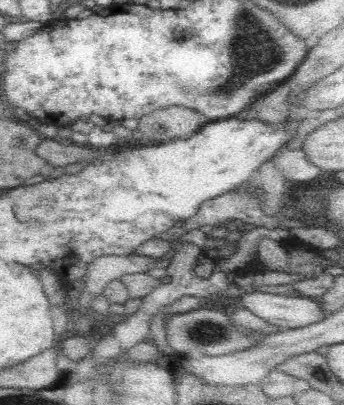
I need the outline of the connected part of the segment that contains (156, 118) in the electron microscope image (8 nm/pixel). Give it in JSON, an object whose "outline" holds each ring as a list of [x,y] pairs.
{"outline":[[[170,106],[164,110],[154,110],[139,118],[138,122],[136,132],[139,134],[146,134],[152,140],[170,142],[166,138],[180,138],[186,134],[194,135],[200,126],[205,126],[210,120],[206,120],[206,116],[195,110]]]}

